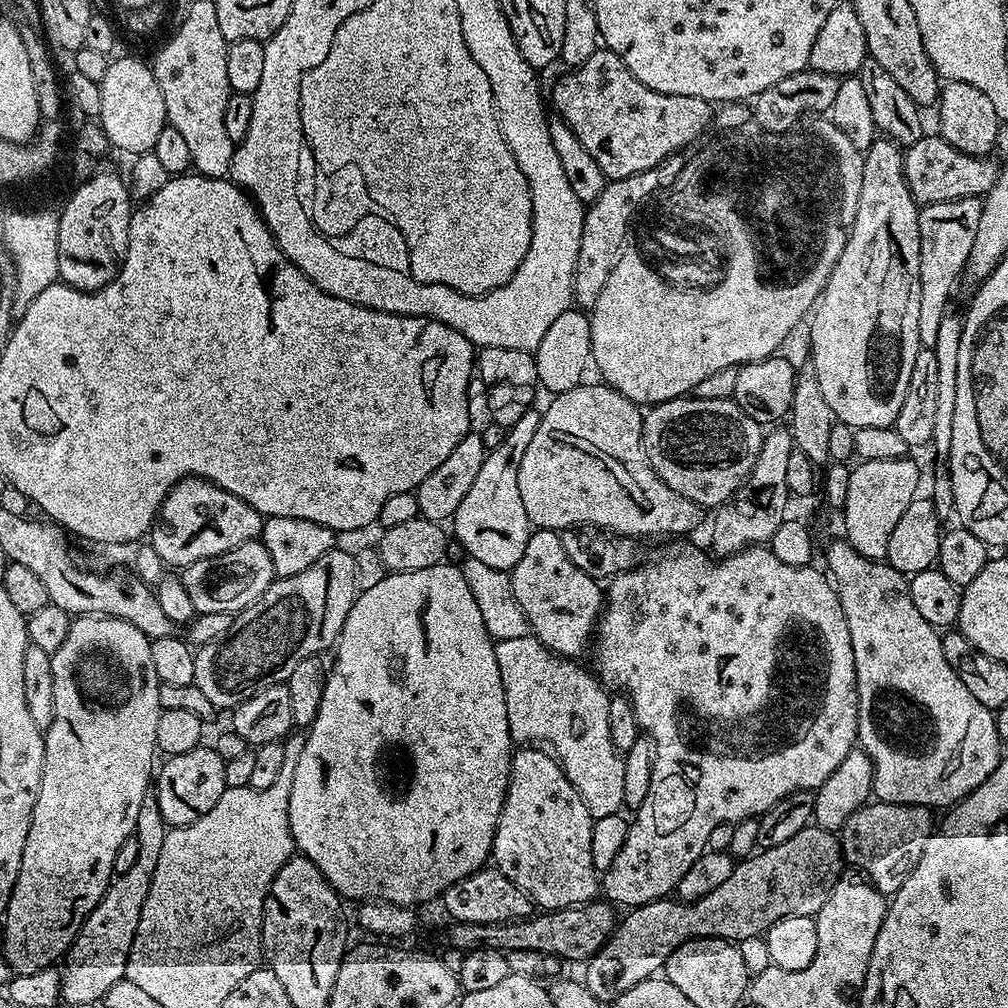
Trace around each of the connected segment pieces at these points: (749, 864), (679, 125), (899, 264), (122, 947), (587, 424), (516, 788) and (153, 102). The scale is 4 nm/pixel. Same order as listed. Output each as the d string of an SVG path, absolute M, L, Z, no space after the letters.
M809 826L802 830L798 830L798 834L794 834L794 838L790 838L790 842L782 842L782 846L765 848L747 858L741 859L739 863L733 867L730 878L726 878L726 882L722 882L722 886L714 886L714 890L710 890L710 894L700 896L691 902L685 902L679 898L651 900L649 904L640 904L638 907L631 909L631 911L627 913L628 917L626 917L625 920L623 917L623 919L617 923L616 927L613 928L612 935L609 936L608 941L605 942L583 965L584 973L582 973L582 979L584 985L590 990L590 994L594 994L594 998L600 1000L601 1005L608 1006L622 994L626 994L626 990L631 990L633 986L638 986L638 982L653 979L653 977L663 969L664 963L670 958L670 954L674 954L674 950L678 950L678 946L682 946L687 940L697 940L698 938L713 936L714 938L739 942L746 938L750 938L751 936L763 936L770 926L774 926L774 922L778 922L787 916L815 917L816 912L822 910L822 902L826 902L826 898L832 892L832 887L835 886L837 880L839 880L841 871L842 857L840 854L840 842L833 833L815 826Z
M597 50L582 62L582 66L563 73L565 76L550 88L550 104L557 108L559 119L566 121L570 130L586 146L586 154L591 154L594 162L602 166L608 180L626 178L630 174L645 172L664 163L669 156L679 153L679 148L701 139L700 131L714 120L714 108L709 101L702 98L690 98L682 94L662 94L658 90L650 90L618 58L618 54L607 50Z
M877 138L866 150L862 174L858 177L860 193L856 196L856 213L852 216L852 224L847 229L847 240L841 257L836 261L833 272L826 282L824 291L821 292L818 303L811 313L812 329L808 336L812 339L812 360L810 367L815 370L818 386L822 386L822 395L826 402L830 402L833 417L841 424L848 424L852 429L865 428L866 426L882 426L891 428L898 418L898 410L902 410L902 402L906 398L906 390L910 386L910 373L914 371L914 358L920 353L922 347L918 338L918 294L920 293L920 208L915 198L910 194L908 183L904 177L904 154L901 145L895 140Z
M145 794L142 806L138 806L138 822L134 835L138 838L138 858L130 870L119 873L109 884L104 896L90 910L82 922L78 934L62 960L60 973L60 998L68 1004L92 1004L103 1001L106 990L114 982L125 979L126 962L130 958L130 946L134 946L134 934L138 934L138 918L142 918L142 906L146 894L150 894L150 882L162 854L162 842L166 842L169 825L158 810L155 795Z
M581 382L570 390L555 393L549 399L552 401L549 402L548 409L543 409L538 430L534 434L534 438L530 438L530 446L526 446L526 454L522 454L522 466L518 470L518 488L522 494L523 505L526 508L530 524L540 530L563 530L573 528L575 524L592 524L596 528L609 528L610 531L617 532L619 536L633 538L641 538L640 536L684 536L687 532L694 531L703 522L704 516L706 516L705 509L686 498L682 498L682 494L670 490L670 486L666 486L666 482L662 482L662 478L658 478L658 474L650 466L644 453L644 418L641 405L622 394L618 394L618 390L609 388L603 382L588 383Z
M540 746L517 747L512 753L508 789L492 839L494 867L541 909L591 904L602 892L601 877L590 858L592 821L586 802L582 802L551 751Z
M136 56L113 59L106 70L106 78L98 83L101 92L98 123L109 145L131 154L151 152L154 142L158 142L158 134L162 134L168 124L166 102L162 102L162 90L158 90L151 67Z

